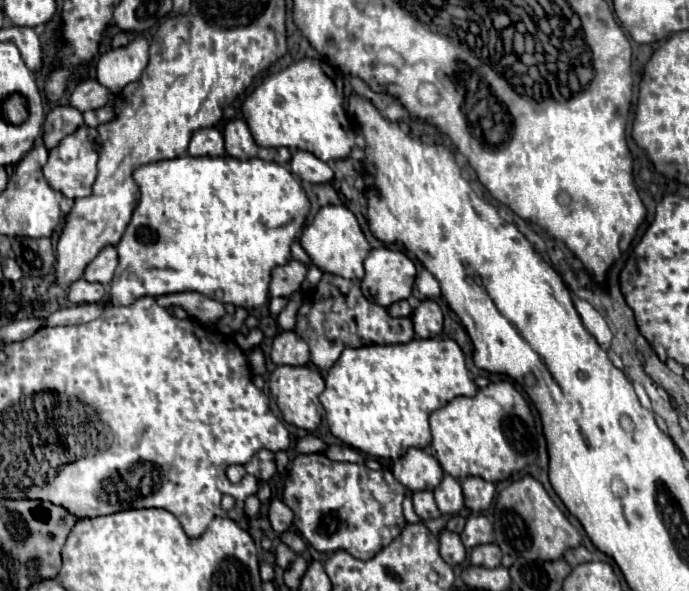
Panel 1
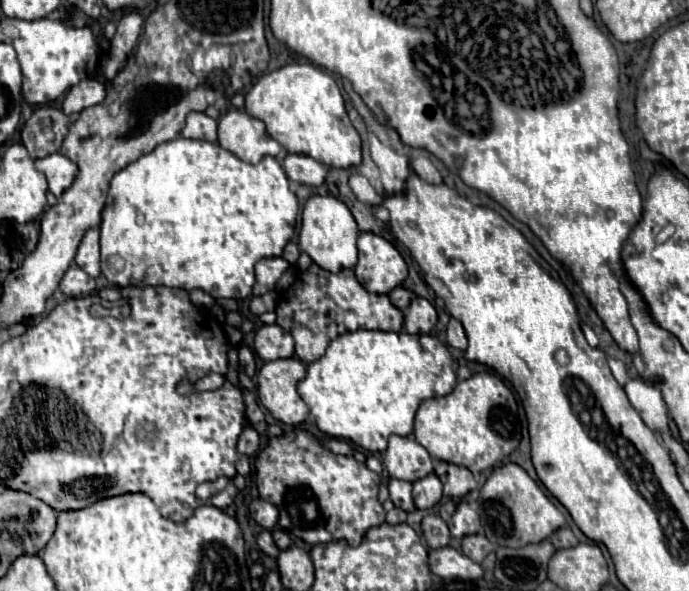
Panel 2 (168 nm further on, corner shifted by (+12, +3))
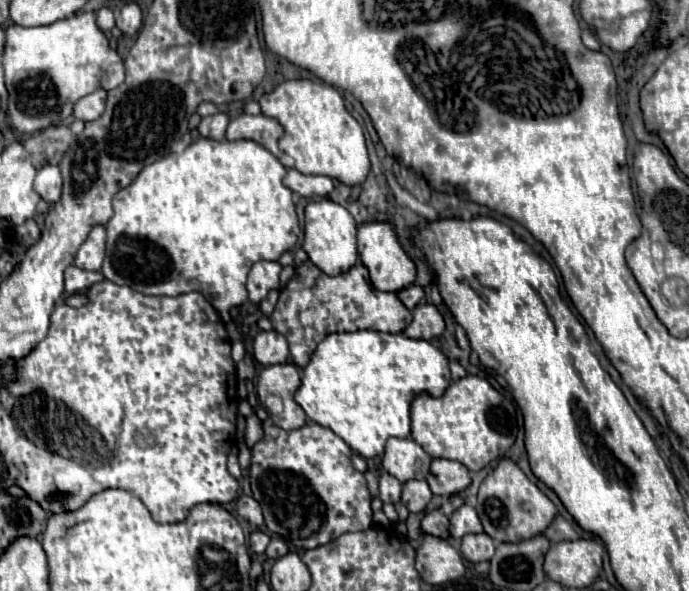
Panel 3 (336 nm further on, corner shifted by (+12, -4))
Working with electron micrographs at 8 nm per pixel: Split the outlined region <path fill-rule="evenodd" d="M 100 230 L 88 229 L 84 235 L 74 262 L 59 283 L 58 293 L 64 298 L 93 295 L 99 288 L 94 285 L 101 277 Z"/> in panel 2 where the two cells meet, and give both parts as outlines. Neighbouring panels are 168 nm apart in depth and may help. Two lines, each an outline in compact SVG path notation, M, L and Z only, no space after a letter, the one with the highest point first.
M88 229L84 235L76 257L74 258L76 265L84 270L89 277L100 279L101 277L101 256L100 256L100 230Z
M75 262L70 264L68 271L59 283L58 293L64 293L64 298L79 298L93 295L99 288L97 279L89 277Z

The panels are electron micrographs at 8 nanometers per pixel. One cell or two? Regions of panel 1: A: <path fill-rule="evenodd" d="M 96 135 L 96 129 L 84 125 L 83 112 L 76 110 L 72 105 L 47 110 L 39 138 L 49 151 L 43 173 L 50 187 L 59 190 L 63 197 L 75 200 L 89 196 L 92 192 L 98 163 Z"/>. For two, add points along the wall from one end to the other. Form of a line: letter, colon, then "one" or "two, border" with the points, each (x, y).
A: two, border (83, 125), (66, 137), (49, 151)

